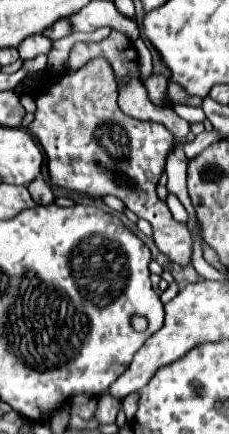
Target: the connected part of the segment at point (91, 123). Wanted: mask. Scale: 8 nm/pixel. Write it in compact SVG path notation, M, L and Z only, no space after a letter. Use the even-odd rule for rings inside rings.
M96 57L88 61L80 71L54 81L50 89L44 89L42 95L36 97L38 109L28 131L34 133L34 137L38 139L38 143L42 145L46 153L52 185L82 193L88 197L102 199L104 195L114 195L122 199L132 213L136 213L140 219L146 219L152 225L156 247L170 261L178 265L188 265L192 259L192 237L186 225L176 223L172 219L168 205L160 201L156 195L156 183L160 181L166 167L166 159L174 147L174 135L160 123L138 121L134 117L124 115L116 103L116 97L118 97L118 85L114 79L112 65L104 57Z

